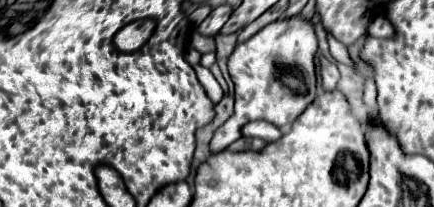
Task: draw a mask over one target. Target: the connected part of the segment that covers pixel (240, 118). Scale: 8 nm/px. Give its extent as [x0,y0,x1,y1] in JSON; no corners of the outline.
[211,17,317,151]

